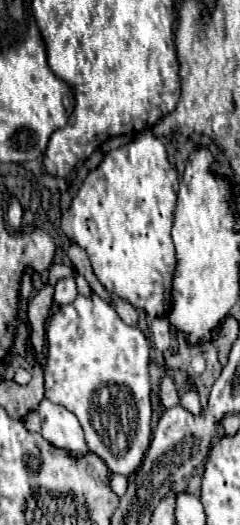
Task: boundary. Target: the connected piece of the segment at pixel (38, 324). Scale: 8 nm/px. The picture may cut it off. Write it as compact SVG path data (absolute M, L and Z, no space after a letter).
M43 286L28 302L28 323L31 326L31 342L35 350L43 350L45 344L45 322L53 306L53 286Z

